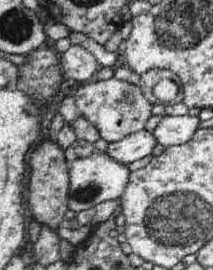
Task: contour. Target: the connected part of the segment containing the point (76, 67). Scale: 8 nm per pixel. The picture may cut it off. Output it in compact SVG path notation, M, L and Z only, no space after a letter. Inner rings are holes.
M75 44L66 51L58 53L62 74L76 82L89 79L100 66L97 59L83 46Z

